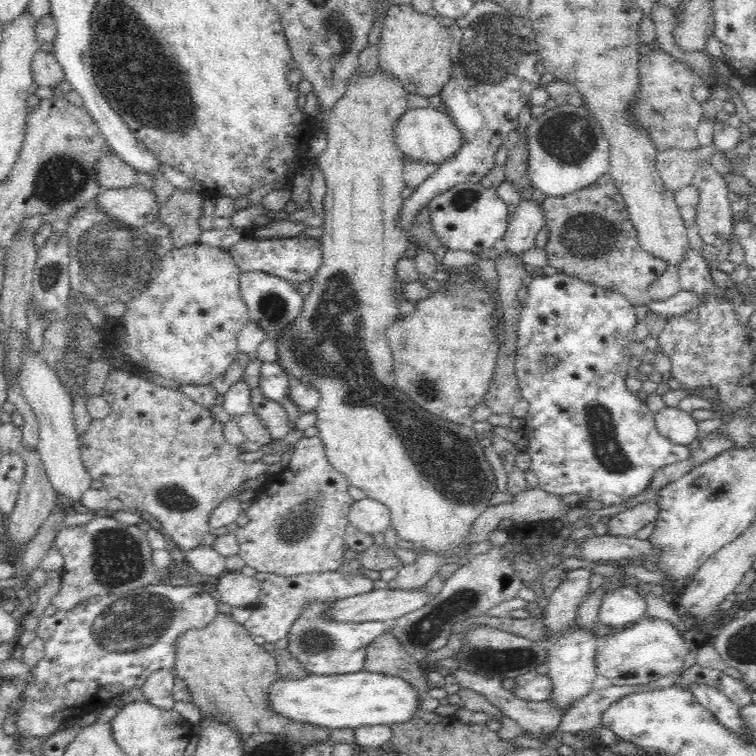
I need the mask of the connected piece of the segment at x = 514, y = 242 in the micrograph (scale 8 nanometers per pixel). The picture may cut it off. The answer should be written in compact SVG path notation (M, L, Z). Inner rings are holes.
M523 200L509 219L506 234L502 236L504 248L512 253L523 253L534 246L538 232L546 226L546 215L541 203Z

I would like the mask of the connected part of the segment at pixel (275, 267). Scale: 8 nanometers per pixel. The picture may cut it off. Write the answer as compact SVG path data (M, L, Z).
M250 229L244 232L239 243L232 245L226 251L231 254L240 272L265 272L295 285L302 285L312 280L318 268L322 266L322 247L318 239L304 237L262 239L260 236L255 236Z

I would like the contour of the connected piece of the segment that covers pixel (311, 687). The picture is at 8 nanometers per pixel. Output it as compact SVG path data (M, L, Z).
M361 671L348 675L280 677L270 686L268 703L275 713L287 719L336 730L410 722L420 701L418 691L406 679Z

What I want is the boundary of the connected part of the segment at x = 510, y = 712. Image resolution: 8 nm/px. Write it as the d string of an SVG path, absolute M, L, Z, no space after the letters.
M458 669L453 674L461 688L470 689L481 694L492 705L498 707L504 716L513 720L522 731L539 733L542 736L552 734L560 726L562 716L572 708L572 704L558 707L558 705L552 705L550 701L532 702L522 700L514 695L512 690L508 691L504 689L500 679L486 679L482 676L468 673L463 669Z

